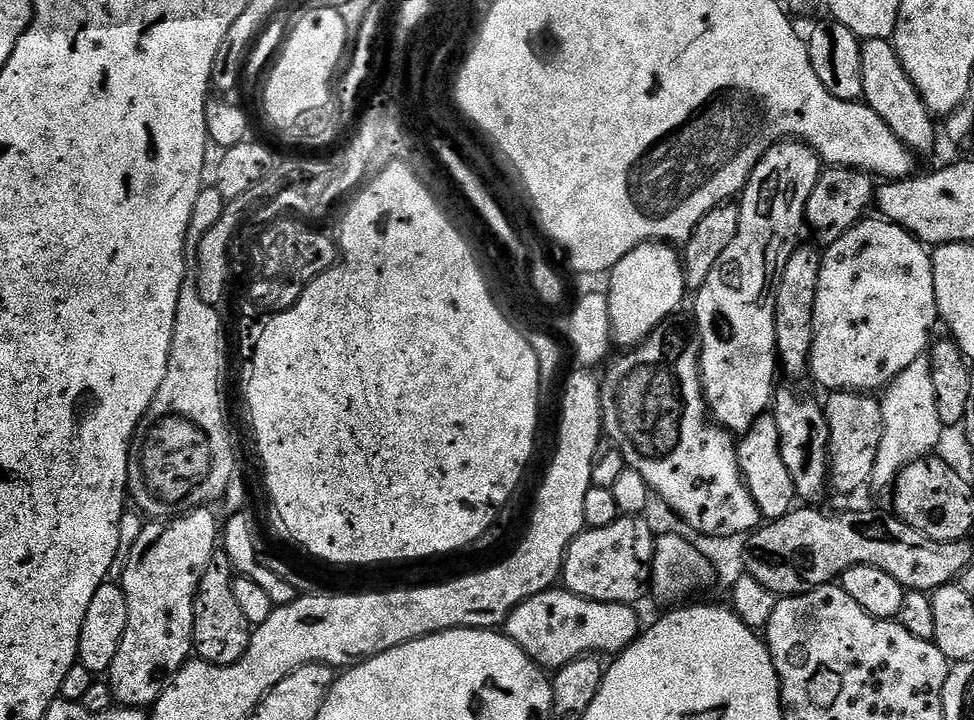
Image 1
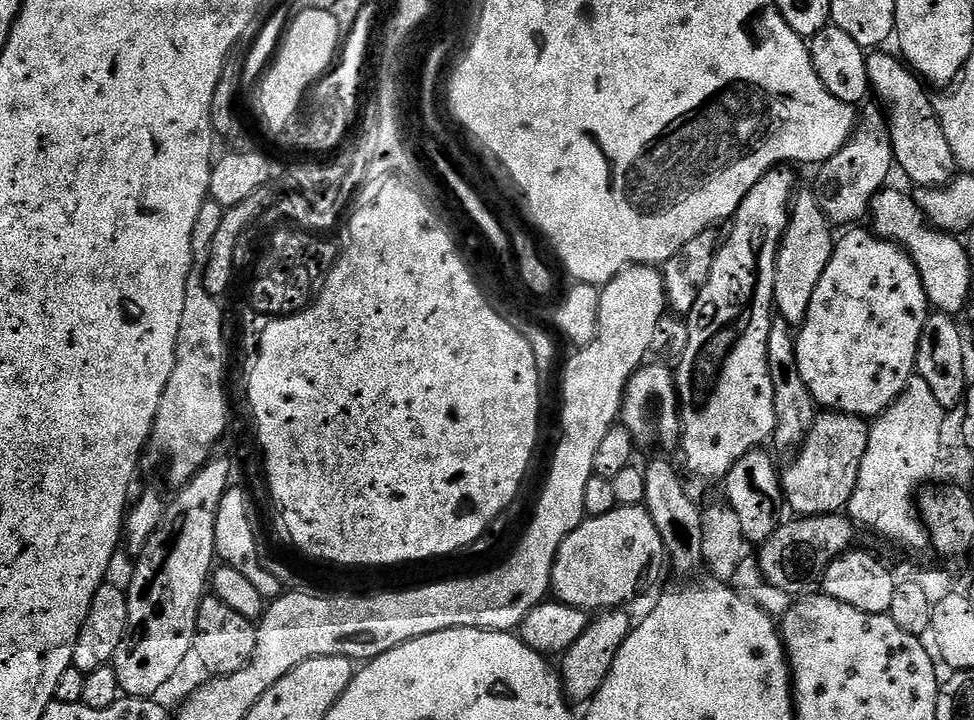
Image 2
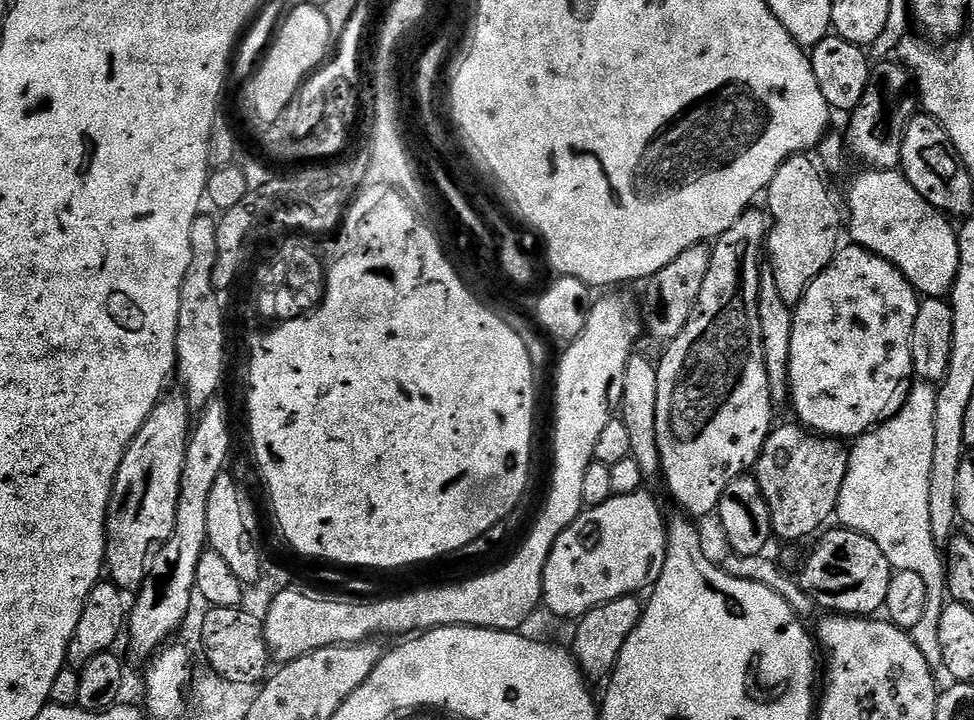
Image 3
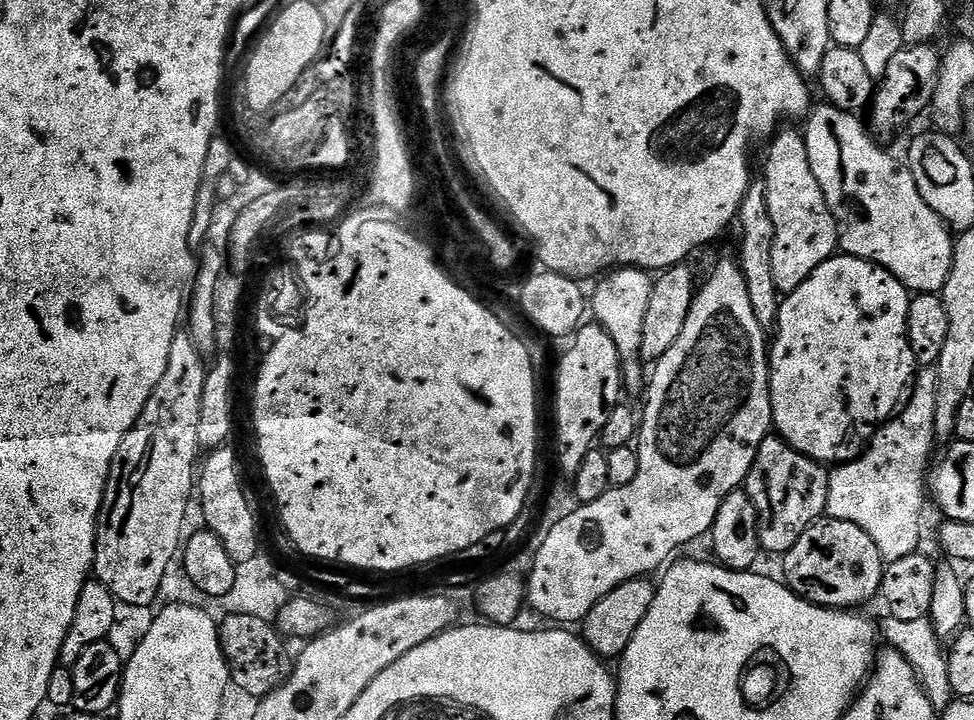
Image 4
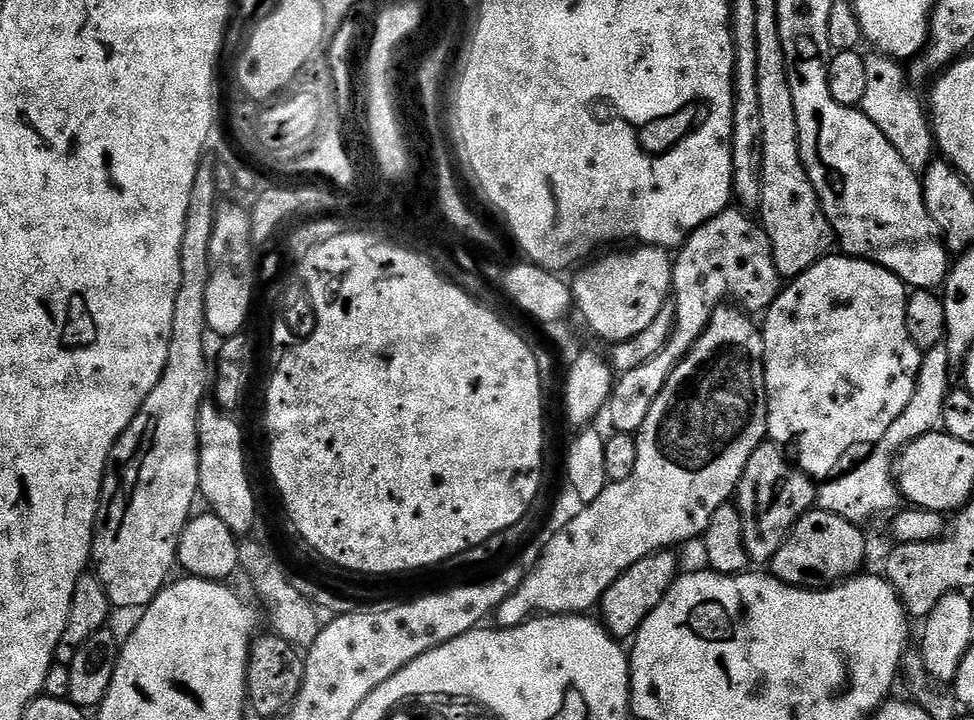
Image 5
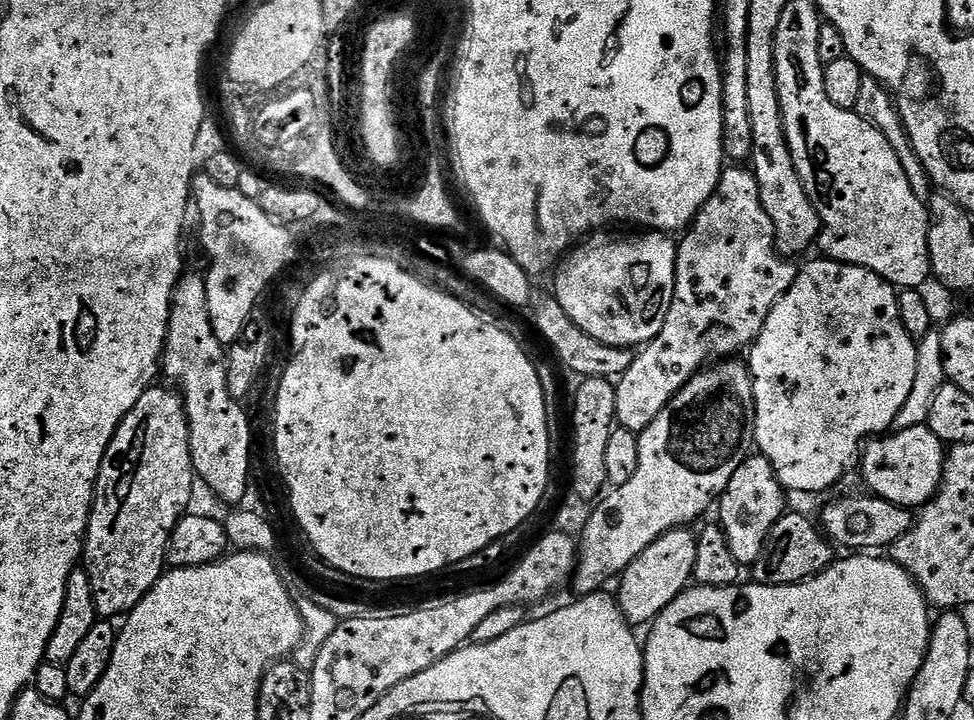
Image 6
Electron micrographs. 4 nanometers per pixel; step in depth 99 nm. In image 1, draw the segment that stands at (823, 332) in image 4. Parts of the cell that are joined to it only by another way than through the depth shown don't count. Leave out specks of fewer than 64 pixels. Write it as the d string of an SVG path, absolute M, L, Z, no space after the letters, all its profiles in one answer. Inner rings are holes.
M883 218L875 219L861 220L822 252L810 376L832 392L871 393L876 390L872 388L887 388L910 362L929 351L932 327L938 324L932 252L902 226Z

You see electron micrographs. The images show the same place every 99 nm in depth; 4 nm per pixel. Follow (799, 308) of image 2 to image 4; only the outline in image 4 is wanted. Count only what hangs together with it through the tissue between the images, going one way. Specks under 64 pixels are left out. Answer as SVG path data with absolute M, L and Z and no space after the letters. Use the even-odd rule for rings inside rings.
M796 126L781 127L771 137L768 146L762 183L766 186L766 206L770 210L770 219L774 221L774 250L770 266L774 266L774 286L782 294L787 294L798 290L798 286L802 286L802 282L806 282L806 278L810 278L810 274L814 274L814 270L822 266L822 262L837 255L840 248L840 231L834 214L830 214L830 206L826 206L822 186L818 186L818 178L814 178L814 170L810 170L810 154L806 154L803 131Z

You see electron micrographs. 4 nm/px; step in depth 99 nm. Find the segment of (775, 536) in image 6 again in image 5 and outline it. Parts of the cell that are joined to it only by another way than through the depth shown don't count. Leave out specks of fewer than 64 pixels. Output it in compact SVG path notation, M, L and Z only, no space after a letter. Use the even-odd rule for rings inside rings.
M813 510L792 527L792 533L782 542L770 565L771 575L794 588L819 590L852 579L861 571L868 548L857 525L829 512Z

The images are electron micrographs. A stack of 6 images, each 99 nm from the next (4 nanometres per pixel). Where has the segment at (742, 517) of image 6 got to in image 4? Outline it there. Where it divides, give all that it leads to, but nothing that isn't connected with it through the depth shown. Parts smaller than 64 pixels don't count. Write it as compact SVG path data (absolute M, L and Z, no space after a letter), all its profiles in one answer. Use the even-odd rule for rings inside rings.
M770 434L758 446L746 491L758 514L758 538L765 553L788 552L806 530L828 510L828 478L825 465L791 448L779 435Z

